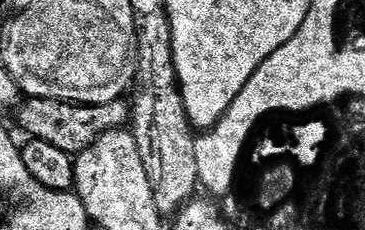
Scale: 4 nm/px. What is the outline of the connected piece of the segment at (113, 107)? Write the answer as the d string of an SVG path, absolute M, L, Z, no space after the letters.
M29 97L22 100L16 106L17 125L32 140L42 141L43 143L52 143L59 147L59 151L67 151L71 155L82 153L91 143L95 143L103 135L107 135L116 129L124 129L131 121L131 105L128 100L122 99L112 101L106 105L74 105L72 101L60 101L59 99L47 99L46 97Z

